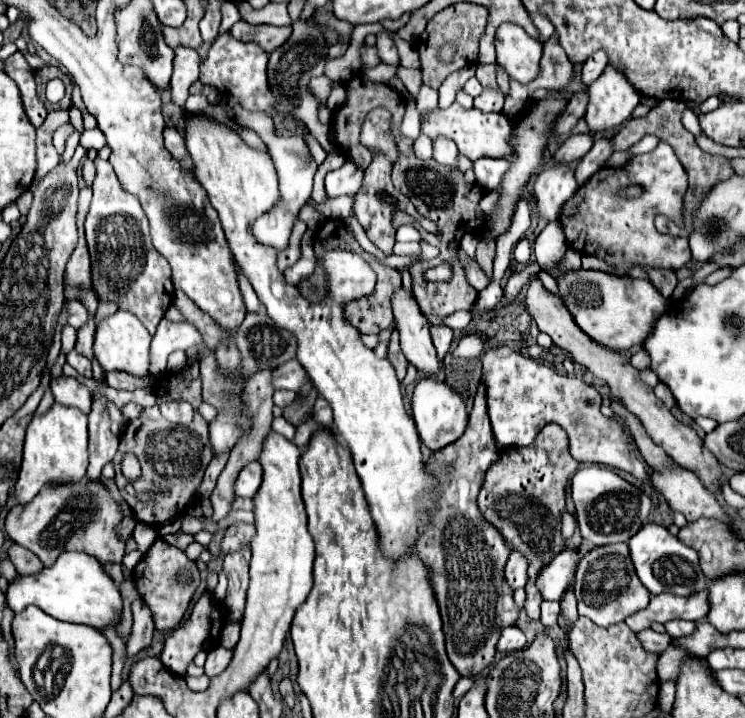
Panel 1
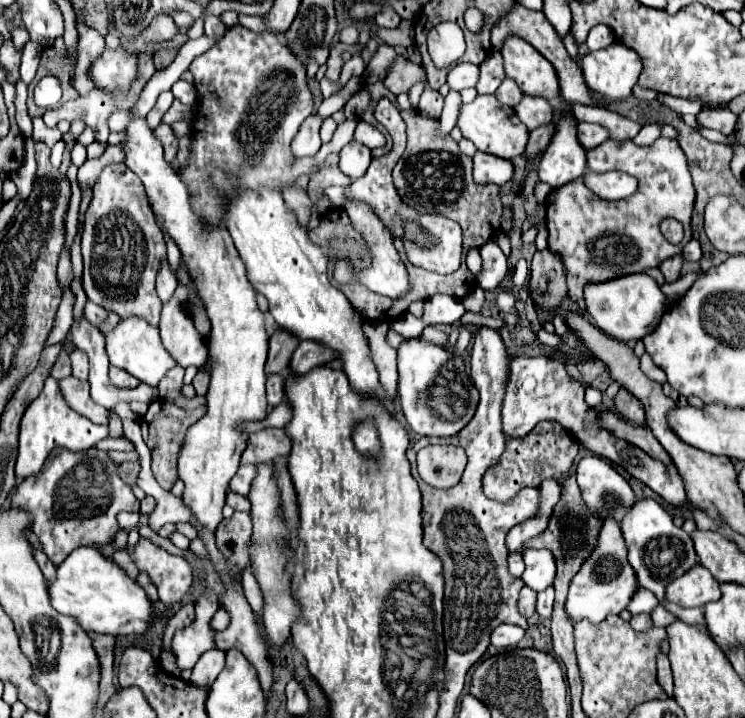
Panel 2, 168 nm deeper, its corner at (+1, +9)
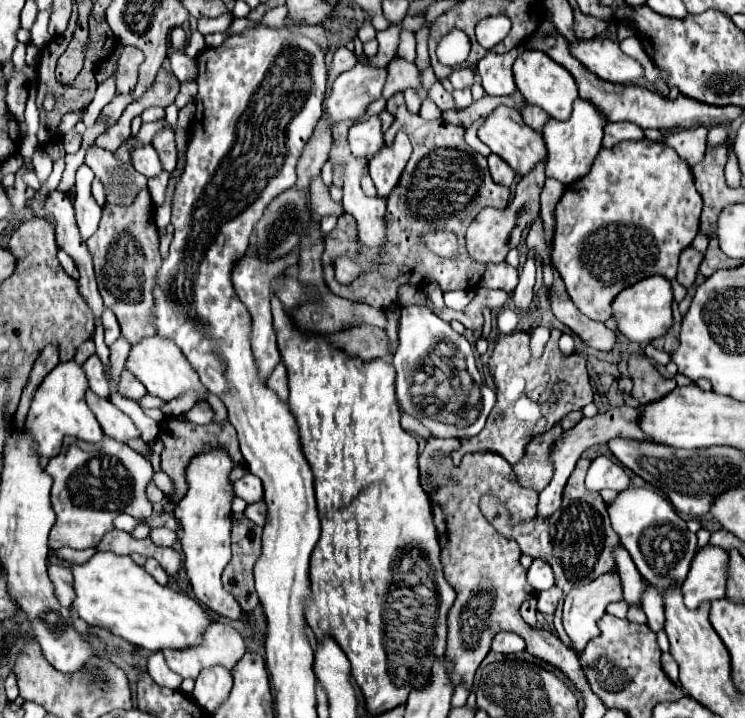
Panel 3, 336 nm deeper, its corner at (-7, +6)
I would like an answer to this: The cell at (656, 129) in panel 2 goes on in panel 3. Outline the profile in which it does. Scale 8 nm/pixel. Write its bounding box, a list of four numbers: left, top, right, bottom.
[663,127,707,167]

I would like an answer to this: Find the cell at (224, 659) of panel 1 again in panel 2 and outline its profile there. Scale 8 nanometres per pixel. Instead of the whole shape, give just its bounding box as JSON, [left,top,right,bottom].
[191,650,225,686]

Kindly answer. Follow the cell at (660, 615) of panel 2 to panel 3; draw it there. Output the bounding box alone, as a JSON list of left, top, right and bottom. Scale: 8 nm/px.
[641,585,665,633]

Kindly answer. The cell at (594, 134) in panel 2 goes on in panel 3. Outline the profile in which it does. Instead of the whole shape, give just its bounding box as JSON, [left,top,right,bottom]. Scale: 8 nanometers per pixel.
[603,123,643,147]

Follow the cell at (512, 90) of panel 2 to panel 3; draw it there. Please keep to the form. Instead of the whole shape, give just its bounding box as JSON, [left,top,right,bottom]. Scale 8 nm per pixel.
[519,101,549,131]

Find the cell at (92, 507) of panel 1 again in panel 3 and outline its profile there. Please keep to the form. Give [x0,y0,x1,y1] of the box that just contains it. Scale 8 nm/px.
[47,437,153,549]

